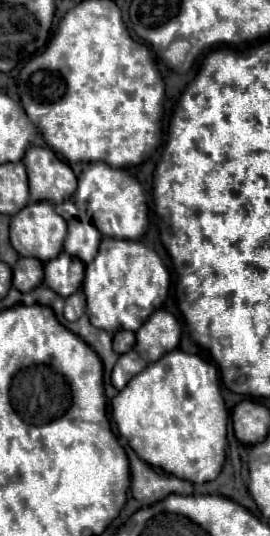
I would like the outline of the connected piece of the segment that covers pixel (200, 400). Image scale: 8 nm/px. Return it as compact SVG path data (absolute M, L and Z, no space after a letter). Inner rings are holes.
M174 350L162 356L162 360L148 364L122 392L118 392L118 396L112 398L112 416L118 432L128 438L130 448L134 448L146 464L162 468L180 480L190 480L194 484L214 480L226 462L228 412L216 384L214 368L196 354Z

